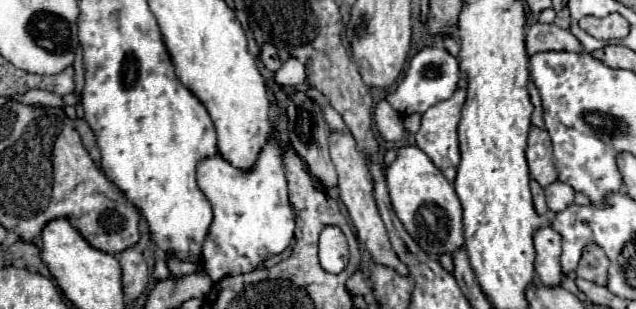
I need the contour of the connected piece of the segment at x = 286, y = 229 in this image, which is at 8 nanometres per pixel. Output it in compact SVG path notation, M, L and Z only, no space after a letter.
M269 143L261 149L253 171L231 167L221 155L209 157L197 165L197 185L213 207L213 223L203 245L205 273L211 281L227 275L243 275L255 271L263 261L283 253L295 229L295 217L287 199L287 181L283 171L281 149Z

